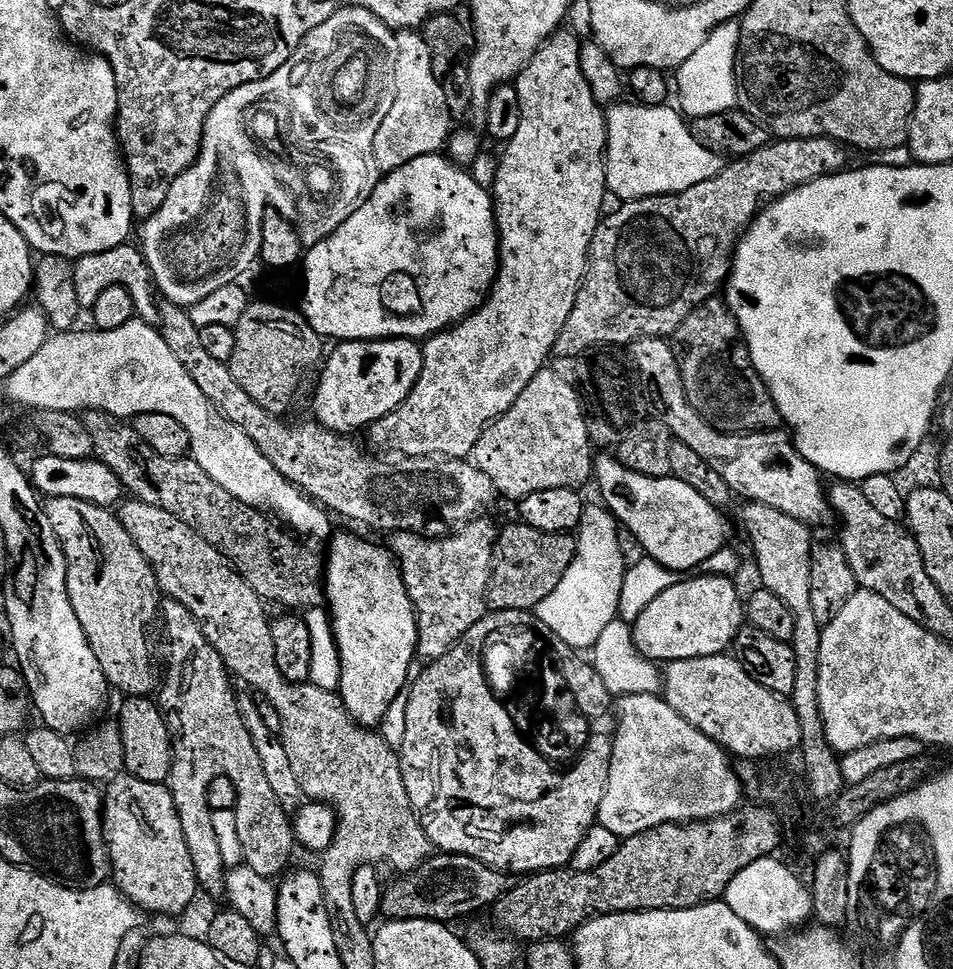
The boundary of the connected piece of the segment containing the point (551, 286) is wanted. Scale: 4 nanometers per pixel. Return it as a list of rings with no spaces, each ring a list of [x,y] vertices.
[[[557,30],[550,39],[530,58],[530,62],[520,71],[519,76],[514,81],[514,86],[518,90],[518,102],[522,106],[522,122],[518,126],[518,134],[510,138],[503,145],[504,157],[500,160],[500,165],[496,168],[496,185],[491,185],[490,191],[494,197],[494,207],[496,210],[496,232],[500,236],[500,269],[496,271],[496,281],[492,284],[492,291],[489,292],[484,303],[476,311],[469,314],[465,320],[458,324],[453,324],[450,328],[445,328],[443,332],[436,333],[435,336],[427,337],[423,341],[424,365],[422,374],[410,390],[406,402],[398,406],[390,414],[383,416],[377,424],[373,424],[367,429],[366,436],[372,439],[371,447],[385,448],[388,454],[399,454],[405,456],[459,456],[468,458],[476,451],[478,438],[484,433],[485,428],[492,424],[514,402],[518,402],[518,394],[530,386],[530,378],[534,374],[545,371],[548,355],[553,355],[558,334],[562,334],[562,326],[566,326],[566,318],[574,310],[574,302],[578,298],[580,283],[588,272],[588,255],[594,234],[598,230],[602,217],[605,215],[604,196],[608,192],[608,169],[606,167],[606,153],[608,151],[608,122],[605,109],[594,98],[590,90],[590,82],[586,82],[586,74],[582,74],[582,62],[580,61],[581,37],[576,37],[572,32]]]

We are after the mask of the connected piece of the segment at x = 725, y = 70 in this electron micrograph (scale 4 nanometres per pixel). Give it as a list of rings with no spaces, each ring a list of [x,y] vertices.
[[[729,22],[718,26],[675,73],[674,88],[680,91],[680,108],[688,118],[731,112],[737,107],[736,51],[739,45],[739,23]]]

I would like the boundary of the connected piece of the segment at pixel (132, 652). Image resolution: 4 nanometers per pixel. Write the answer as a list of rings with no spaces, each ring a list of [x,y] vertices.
[[[51,498],[43,505],[43,510],[50,518],[50,526],[54,526],[54,534],[68,563],[70,606],[74,606],[74,614],[78,614],[78,622],[82,622],[82,630],[90,642],[90,650],[94,650],[94,658],[98,658],[102,674],[115,691],[117,688],[125,692],[125,697],[151,697],[158,688],[158,676],[156,680],[152,660],[148,657],[148,623],[158,616],[156,571],[109,509],[78,498]]]

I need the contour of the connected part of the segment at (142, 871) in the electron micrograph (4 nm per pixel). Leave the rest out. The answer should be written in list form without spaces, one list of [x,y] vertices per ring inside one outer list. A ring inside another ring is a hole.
[[[127,774],[113,776],[102,792],[104,798],[104,841],[108,844],[108,860],[112,864],[111,879],[129,905],[136,904],[141,913],[153,912],[156,916],[180,916],[198,896],[194,862],[190,862],[190,846],[182,835],[178,810],[167,787],[154,782],[142,782]]]

